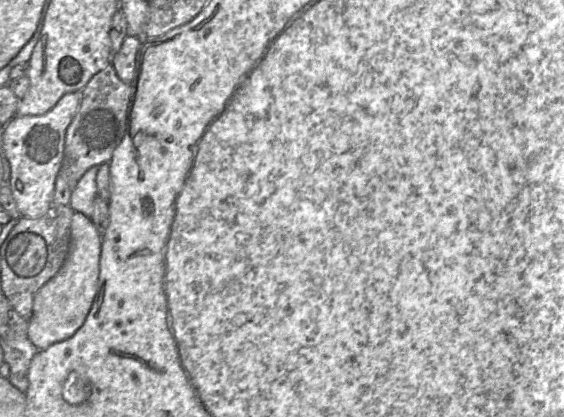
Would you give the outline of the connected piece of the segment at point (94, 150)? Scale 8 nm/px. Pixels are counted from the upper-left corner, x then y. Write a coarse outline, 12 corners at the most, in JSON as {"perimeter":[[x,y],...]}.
{"perimeter":[[112,63],[80,92],[59,172],[71,190],[122,141],[131,84]]}

